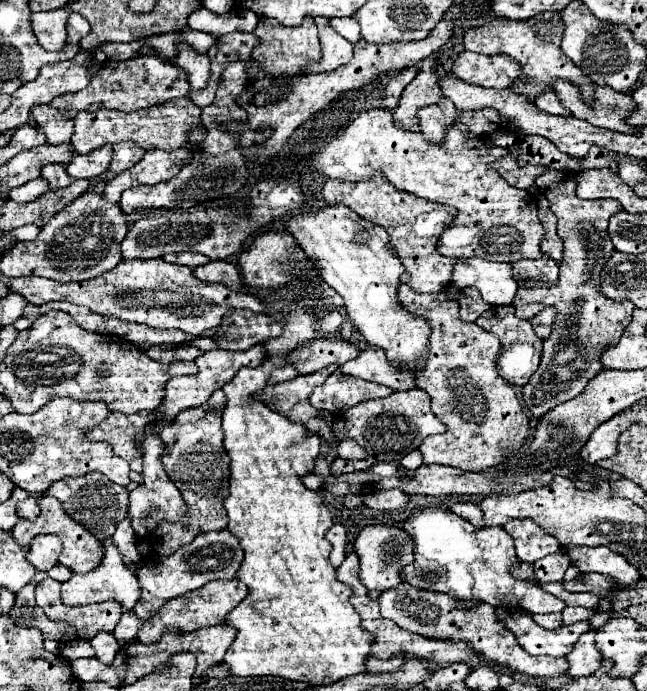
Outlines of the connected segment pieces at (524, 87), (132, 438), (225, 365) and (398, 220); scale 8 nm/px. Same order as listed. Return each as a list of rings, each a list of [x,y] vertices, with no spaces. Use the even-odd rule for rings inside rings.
[[[544,13],[544,15],[536,15],[528,21],[498,21],[498,23],[490,23],[484,25],[482,29],[470,29],[464,37],[464,47],[468,51],[474,53],[482,53],[482,55],[510,55],[518,65],[520,65],[520,77],[510,85],[510,89],[518,95],[522,95],[526,101],[534,103],[538,95],[542,95],[544,91],[552,91],[554,81],[562,79],[568,81],[572,85],[576,85],[580,89],[582,101],[586,105],[594,103],[594,83],[582,73],[582,69],[578,69],[560,49],[560,39],[562,39],[562,29],[564,23],[560,19],[560,13]]]
[[[140,411],[136,415],[112,413],[96,429],[88,431],[88,439],[110,443],[114,447],[114,453],[130,463],[132,459],[142,457],[142,453],[138,451],[136,435],[140,435],[150,423],[158,421],[156,417],[158,415],[152,411]]]
[[[258,343],[246,351],[208,351],[200,359],[196,359],[196,365],[200,369],[198,375],[184,375],[184,377],[176,377],[176,379],[168,381],[164,407],[160,407],[160,411],[156,411],[156,413],[162,419],[172,421],[180,411],[204,405],[216,389],[222,389],[238,373],[240,367],[258,367],[260,363],[264,363],[264,359],[266,359],[264,343]]]
[[[376,173],[366,181],[340,181],[326,179],[322,187],[322,195],[330,205],[344,203],[358,217],[370,221],[372,225],[380,225],[388,231],[388,243],[396,251],[396,257],[404,265],[404,273],[400,277],[402,283],[408,283],[412,289],[420,293],[440,293],[448,287],[448,279],[452,275],[452,267],[456,259],[448,259],[436,251],[436,243],[444,229],[448,229],[456,217],[456,209],[440,203],[432,203],[420,199],[410,193],[396,191],[396,187],[382,175]]]

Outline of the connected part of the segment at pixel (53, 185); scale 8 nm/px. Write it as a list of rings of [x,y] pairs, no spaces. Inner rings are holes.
[[[48,165],[42,171],[42,177],[48,181],[48,189],[56,191],[56,189],[64,189],[72,183],[72,179],[66,175],[66,169],[60,165]]]

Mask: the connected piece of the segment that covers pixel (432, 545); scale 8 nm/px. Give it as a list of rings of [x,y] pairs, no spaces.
[[[428,507],[410,515],[404,523],[404,531],[414,543],[414,561],[400,571],[404,583],[446,593],[454,599],[480,599],[494,607],[520,607],[528,613],[552,613],[566,607],[564,601],[542,591],[532,581],[524,583],[510,575],[510,565],[518,561],[514,553],[512,537],[502,527],[476,529],[468,521],[460,519],[452,511]]]

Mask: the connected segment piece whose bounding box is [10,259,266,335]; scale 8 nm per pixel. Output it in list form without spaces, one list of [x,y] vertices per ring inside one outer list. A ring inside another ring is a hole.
[[[162,259],[120,261],[112,271],[96,279],[88,279],[88,283],[56,283],[44,277],[10,279],[10,291],[22,295],[32,305],[68,301],[74,305],[86,305],[98,315],[120,317],[124,321],[144,323],[158,329],[174,327],[190,335],[200,335],[206,329],[218,327],[222,319],[236,309],[266,313],[264,303],[254,295],[232,291],[222,283],[202,283],[192,275],[192,269],[182,265],[168,265]]]

